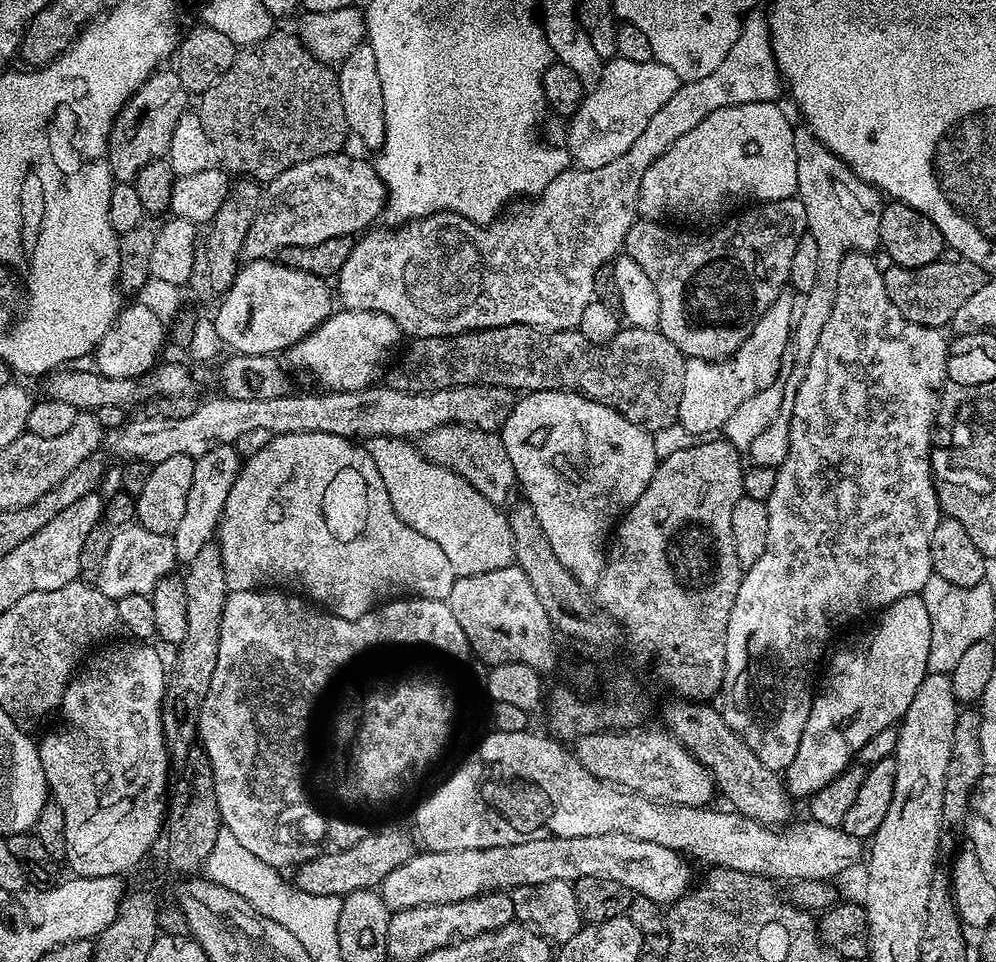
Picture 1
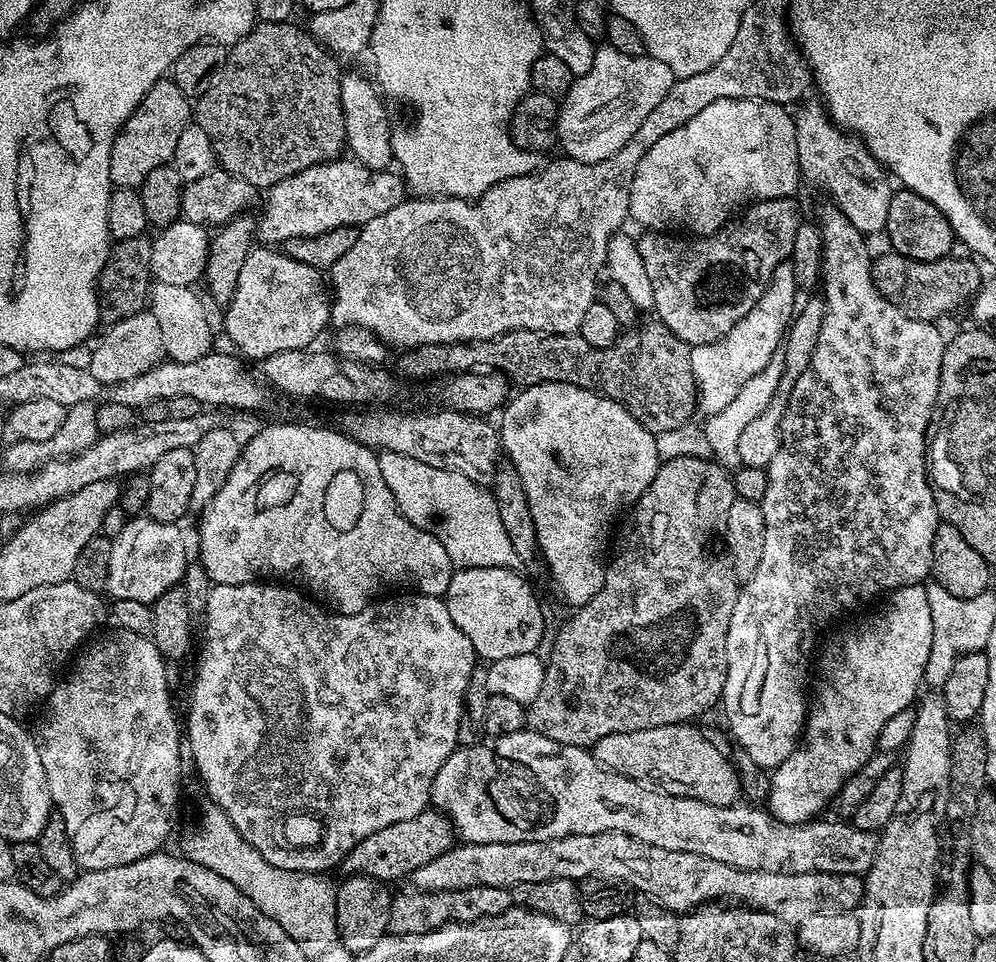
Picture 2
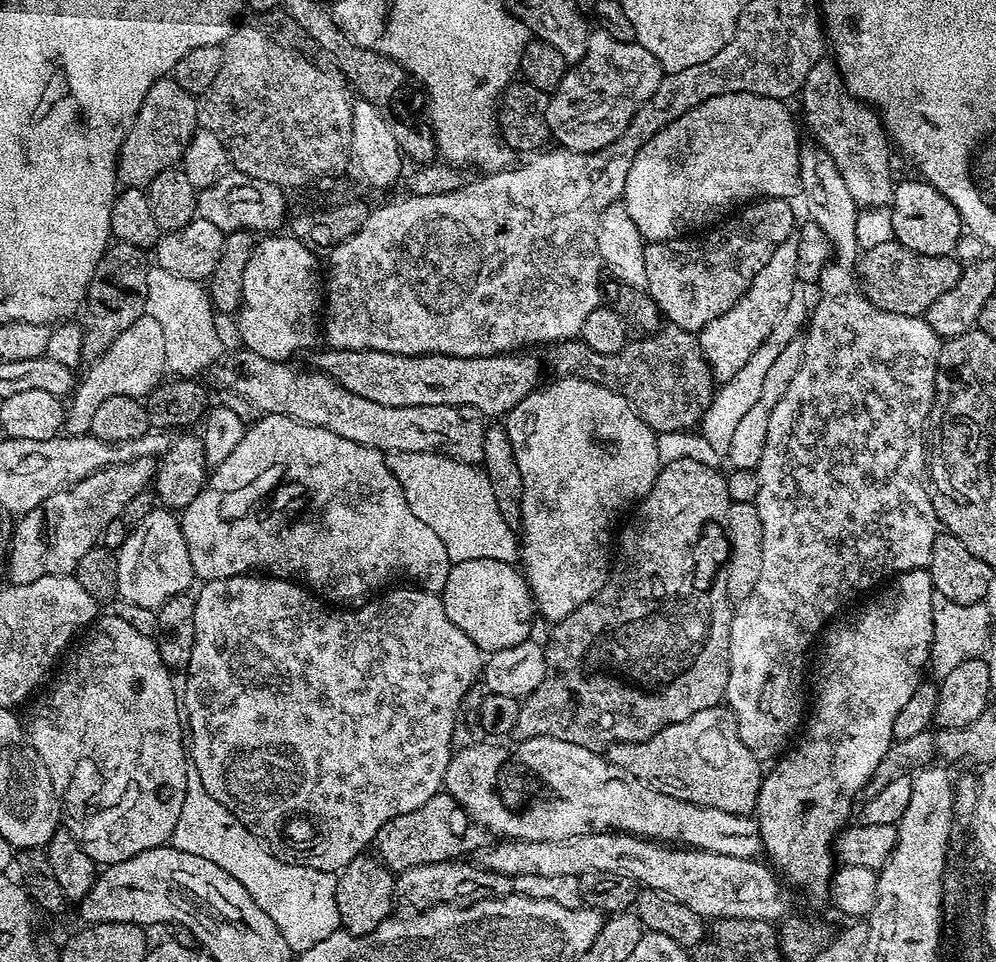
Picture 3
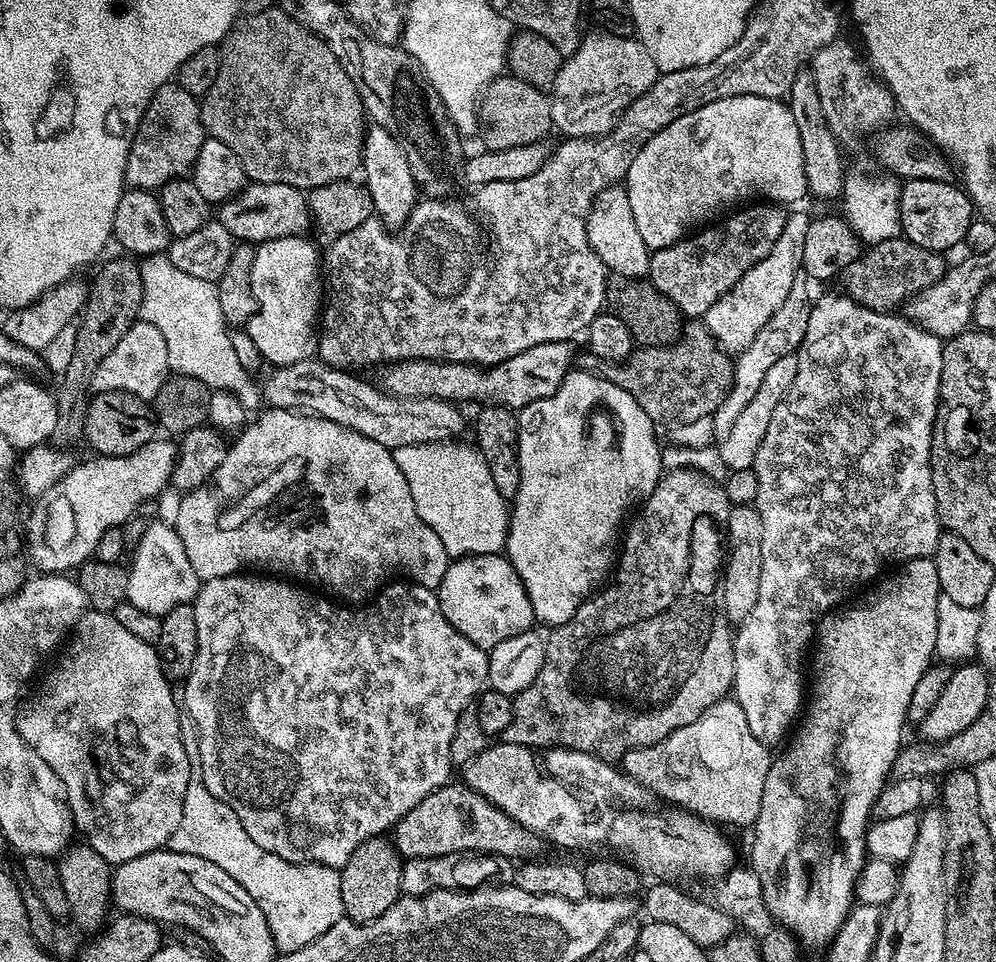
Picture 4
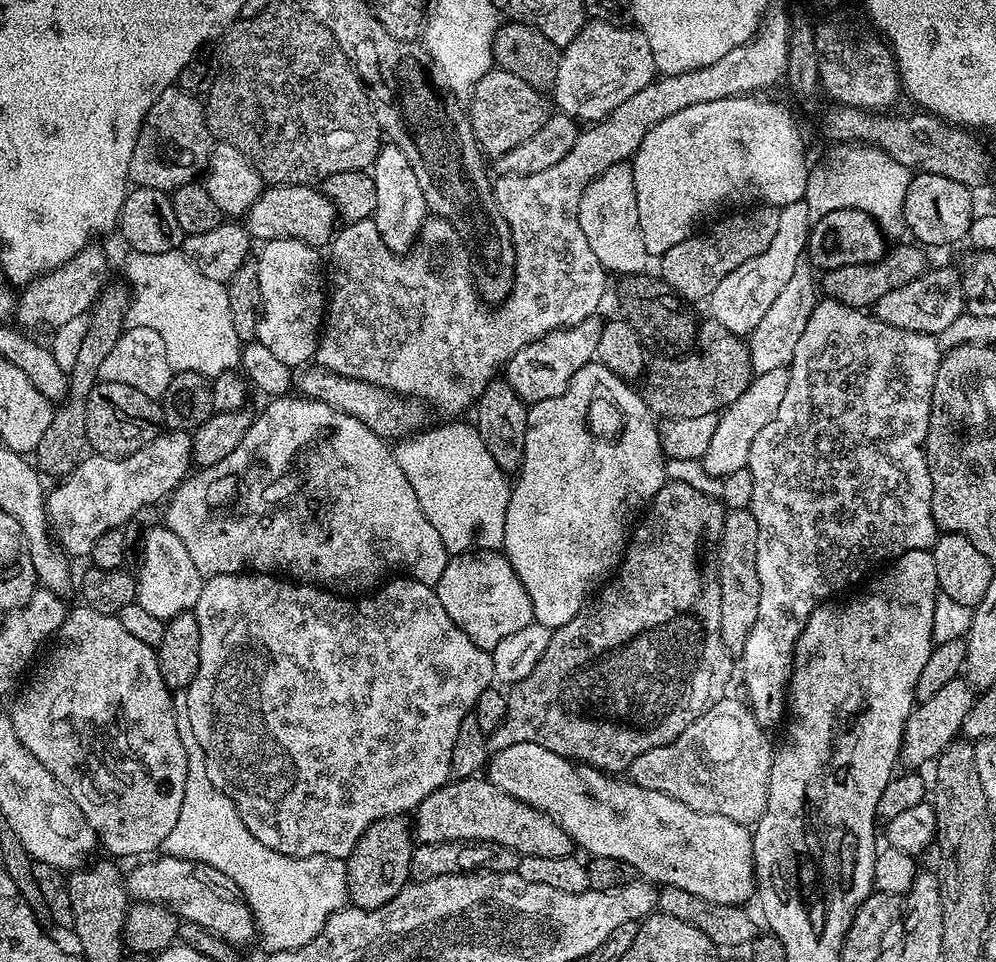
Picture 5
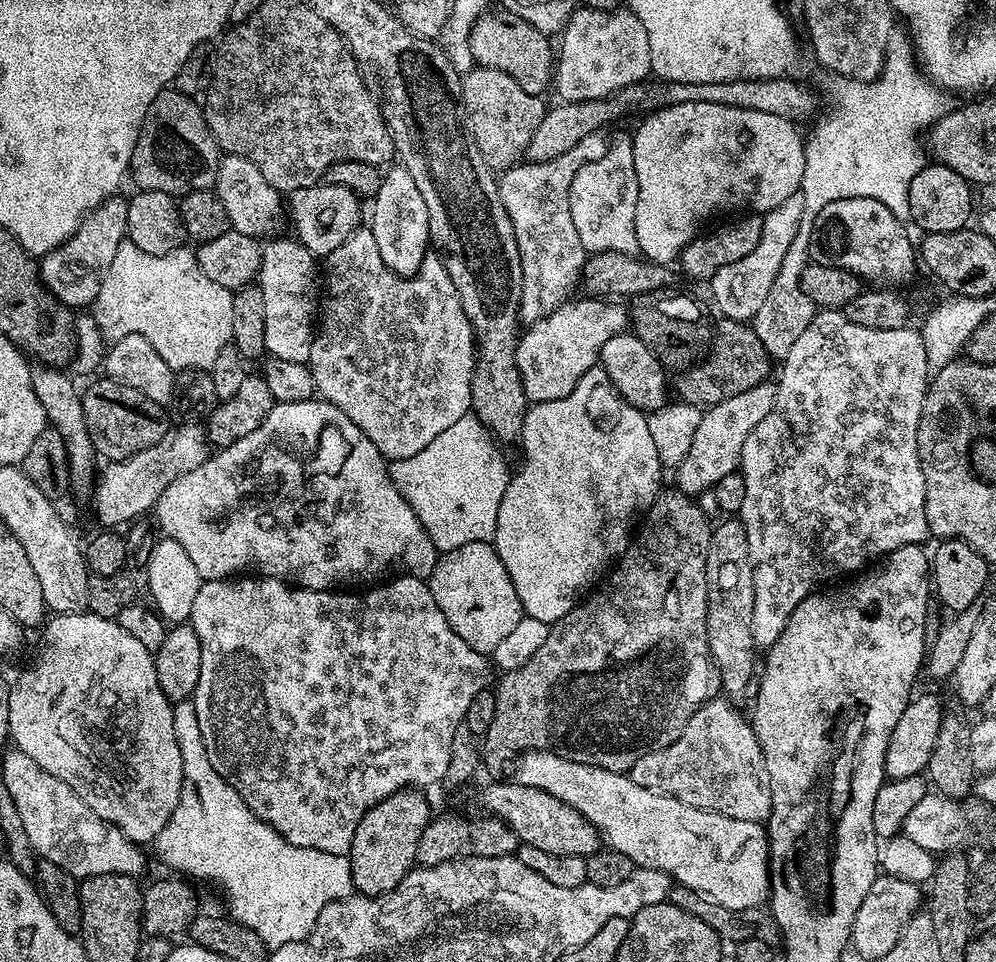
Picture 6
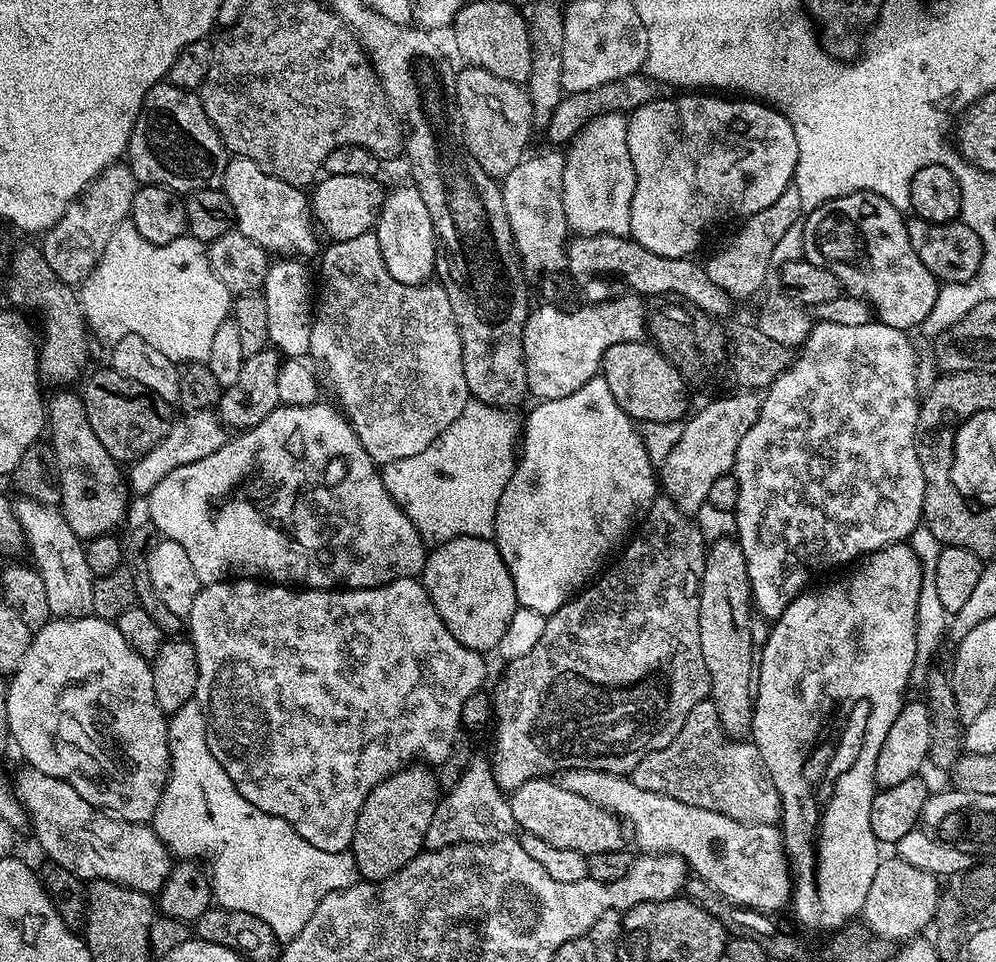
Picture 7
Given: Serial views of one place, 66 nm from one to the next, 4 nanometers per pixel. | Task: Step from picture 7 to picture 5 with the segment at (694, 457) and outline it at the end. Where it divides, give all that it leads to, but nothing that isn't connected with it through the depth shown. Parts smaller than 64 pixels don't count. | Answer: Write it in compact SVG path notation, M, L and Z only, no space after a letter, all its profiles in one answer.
M779 368L770 370L766 374L756 376L748 389L740 397L719 413L714 434L710 437L710 444L706 446L702 457L702 465L713 478L719 478L726 474L734 474L734 470L742 470L748 467L750 458L750 445L754 438L758 438L758 433L762 431L762 426L778 414L778 406L782 402L782 397L786 395L788 385L788 369Z

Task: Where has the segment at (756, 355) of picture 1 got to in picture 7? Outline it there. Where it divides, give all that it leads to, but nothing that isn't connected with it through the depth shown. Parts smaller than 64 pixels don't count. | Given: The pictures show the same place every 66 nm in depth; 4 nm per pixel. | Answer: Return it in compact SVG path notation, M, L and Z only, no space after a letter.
M793 186L782 190L782 194L770 206L766 206L766 210L758 210L758 214L747 217L741 223L744 225L741 226L740 233L721 252L714 253L709 260L706 260L706 271L710 282L714 282L714 286L723 290L729 298L754 295L768 276L768 263L771 262L780 239L795 224L797 227L802 216L800 208L802 201L798 198L798 190Z

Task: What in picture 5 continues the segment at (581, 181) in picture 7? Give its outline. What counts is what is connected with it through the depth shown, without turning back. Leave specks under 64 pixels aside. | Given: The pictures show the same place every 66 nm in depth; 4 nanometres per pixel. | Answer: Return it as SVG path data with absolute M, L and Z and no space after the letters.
M631 163L612 164L602 174L595 176L586 186L578 206L578 222L582 226L582 234L586 234L586 242L590 242L590 250L594 250L598 262L609 273L640 274L650 263L650 257L642 242L642 230L638 226L638 202L634 194L634 174Z

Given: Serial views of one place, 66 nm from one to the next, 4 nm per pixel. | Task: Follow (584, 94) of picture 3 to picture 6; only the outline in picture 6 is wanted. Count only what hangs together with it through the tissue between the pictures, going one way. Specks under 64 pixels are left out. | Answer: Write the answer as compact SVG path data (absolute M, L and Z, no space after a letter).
M577 7L564 27L562 39L554 64L554 92L556 88L561 101L604 99L623 87L649 79L650 38L646 38L646 26L630 10L603 12Z

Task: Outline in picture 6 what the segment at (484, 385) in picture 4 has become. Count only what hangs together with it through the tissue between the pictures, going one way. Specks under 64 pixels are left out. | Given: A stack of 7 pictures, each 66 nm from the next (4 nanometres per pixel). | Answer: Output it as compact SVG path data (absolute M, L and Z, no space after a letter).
M604 298L588 299L592 300L577 299L563 304L546 318L527 325L528 333L519 337L516 365L526 398L532 404L566 398L580 379L591 368L597 367L602 346L629 327L628 309L623 303L609 302Z

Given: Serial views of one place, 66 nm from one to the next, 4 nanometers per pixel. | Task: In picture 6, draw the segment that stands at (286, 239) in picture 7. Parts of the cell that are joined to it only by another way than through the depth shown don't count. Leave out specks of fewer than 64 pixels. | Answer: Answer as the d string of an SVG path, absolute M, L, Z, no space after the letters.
M225 153L220 160L213 184L216 196L226 209L228 223L235 232L264 238L273 235L284 216L284 200L276 188L266 182L266 178L249 159L240 155Z

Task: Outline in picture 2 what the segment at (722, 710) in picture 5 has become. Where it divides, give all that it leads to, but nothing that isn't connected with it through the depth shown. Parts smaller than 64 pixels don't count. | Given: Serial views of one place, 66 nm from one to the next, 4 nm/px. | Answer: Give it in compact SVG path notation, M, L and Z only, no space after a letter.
M692 722L654 726L650 730L634 730L626 734L606 734L598 743L592 745L590 751L597 762L612 772L628 776L631 780L647 782L661 792L669 792L672 796L698 798L702 802L710 802L714 806L732 806L741 799L742 776L735 763L731 764L720 753L720 748L712 740L707 740L696 729Z

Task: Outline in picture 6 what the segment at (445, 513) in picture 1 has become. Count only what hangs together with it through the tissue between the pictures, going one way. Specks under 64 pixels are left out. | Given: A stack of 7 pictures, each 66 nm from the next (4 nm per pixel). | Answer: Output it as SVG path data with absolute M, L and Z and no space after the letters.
M474 414L458 418L450 430L442 430L426 450L410 458L391 461L396 489L414 510L437 553L458 550L466 542L489 542L496 535L498 506L510 479L501 445Z

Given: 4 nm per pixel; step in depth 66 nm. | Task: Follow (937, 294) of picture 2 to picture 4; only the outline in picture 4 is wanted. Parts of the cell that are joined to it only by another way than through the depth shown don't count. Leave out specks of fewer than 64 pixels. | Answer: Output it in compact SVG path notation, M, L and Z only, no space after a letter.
M897 238L865 247L860 257L839 273L838 280L844 283L843 295L854 302L875 312L891 313L904 305L911 296L917 296L926 290L926 286L934 286L934 282L944 277L950 267L949 261L944 259L941 253L931 252L922 246L914 246L914 242Z

